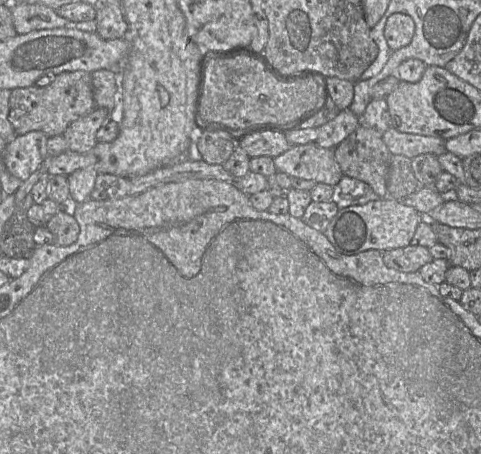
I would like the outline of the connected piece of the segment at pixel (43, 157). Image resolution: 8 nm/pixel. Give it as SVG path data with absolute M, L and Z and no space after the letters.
M40 131L16 135L7 142L1 157L6 169L22 181L28 179L48 159L47 140L48 136Z

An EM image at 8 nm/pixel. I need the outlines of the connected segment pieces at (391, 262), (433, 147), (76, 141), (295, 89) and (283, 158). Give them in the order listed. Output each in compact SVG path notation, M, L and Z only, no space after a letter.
M408 245L382 252L384 264L400 272L417 272L425 264L431 262L429 249L419 245Z
M391 126L382 134L382 139L392 155L403 155L412 159L420 154L445 151L445 140L434 136L399 132Z
M95 108L88 115L72 122L62 135L67 150L79 154L91 152L98 143L97 131L110 117L114 117L114 113L112 115L107 109Z
M240 55L228 59L213 59L205 68L199 115L214 123L219 131L226 129L271 129L293 124L314 111L319 104L321 86L315 78L292 82L279 79L260 61Z
M314 144L291 145L273 161L277 172L316 183L335 186L343 176L334 149Z

